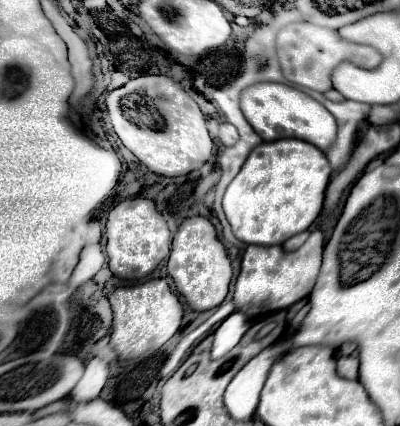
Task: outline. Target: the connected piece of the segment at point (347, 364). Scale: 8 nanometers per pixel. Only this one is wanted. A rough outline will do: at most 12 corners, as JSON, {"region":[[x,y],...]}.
{"region":[[340,357],[338,375],[358,377],[358,357]]}

